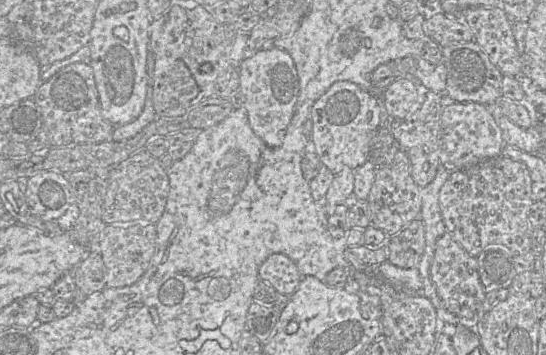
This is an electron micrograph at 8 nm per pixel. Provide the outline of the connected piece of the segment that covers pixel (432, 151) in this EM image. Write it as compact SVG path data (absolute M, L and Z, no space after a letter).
M427 91L421 96L421 103L415 112L401 121L391 121L392 135L407 154L412 177L420 188L434 179L440 164L440 118L444 107L449 103L454 102L445 92Z

